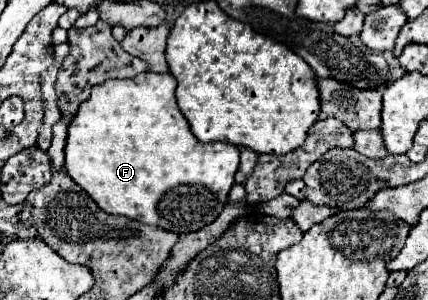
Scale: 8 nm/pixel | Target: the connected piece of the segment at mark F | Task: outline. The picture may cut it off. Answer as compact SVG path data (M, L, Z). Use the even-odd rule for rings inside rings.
M146 72L128 80L108 80L94 86L90 98L80 104L78 114L68 126L64 168L104 212L186 234L208 226L224 210L240 164L240 150L226 142L198 142L190 132L188 120L178 110L174 90L176 80L168 72Z

